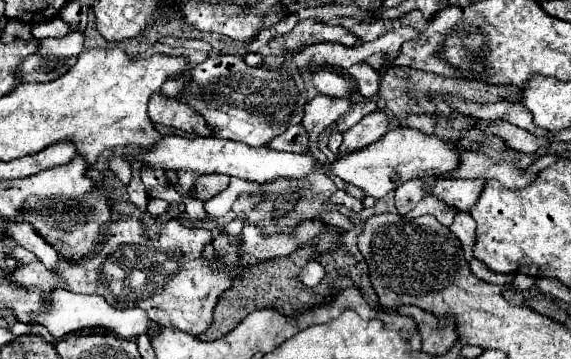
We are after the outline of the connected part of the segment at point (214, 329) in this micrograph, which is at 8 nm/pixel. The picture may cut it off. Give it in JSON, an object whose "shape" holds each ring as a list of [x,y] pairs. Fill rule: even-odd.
{"shape":[[[303,245],[285,257],[275,257],[275,259],[269,259],[265,263],[255,263],[253,267],[245,267],[239,275],[233,277],[233,285],[221,293],[221,297],[215,305],[215,311],[213,311],[213,323],[207,327],[205,333],[199,335],[199,339],[201,341],[219,339],[221,335],[225,335],[227,331],[237,327],[237,323],[241,319],[245,319],[249,313],[253,313],[257,309],[277,307],[283,313],[295,313],[295,311],[313,307],[315,303],[309,303],[309,301],[317,301],[317,295],[313,293],[313,289],[305,287],[299,281],[301,269],[313,257],[315,257],[315,245]]]}

